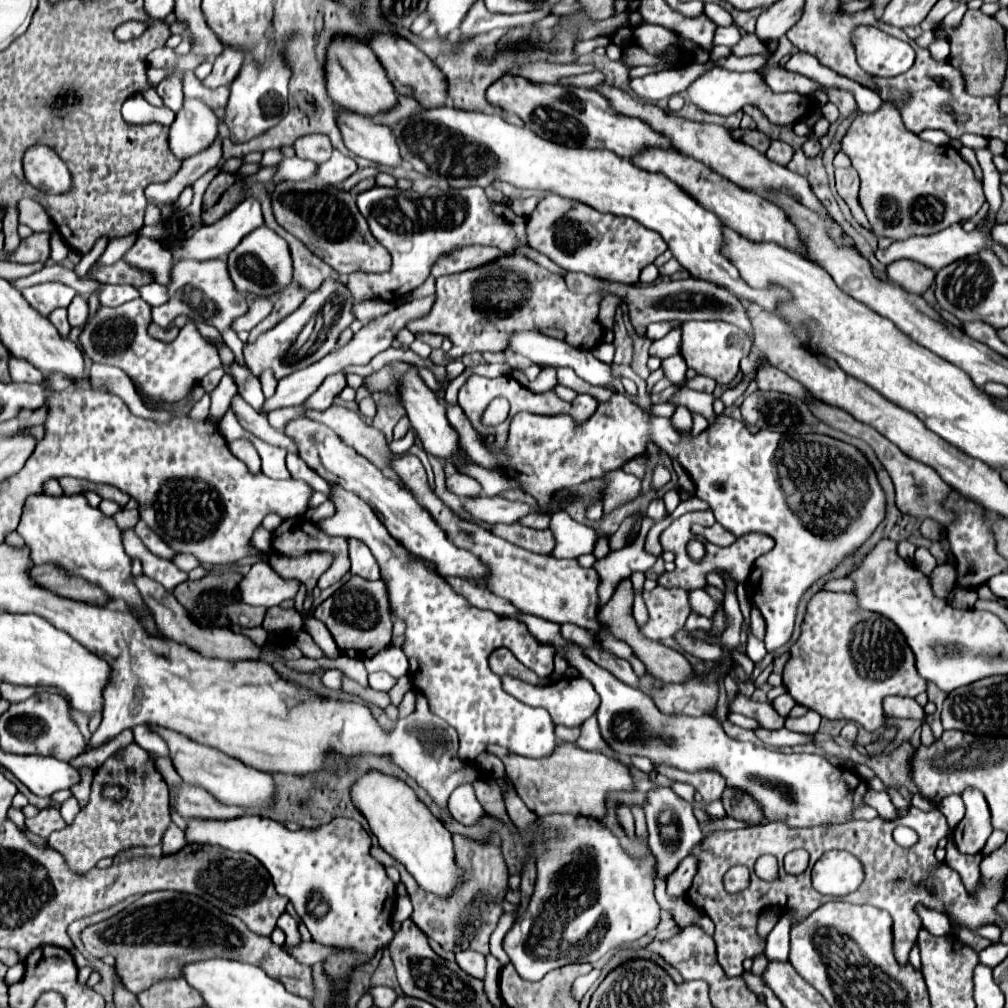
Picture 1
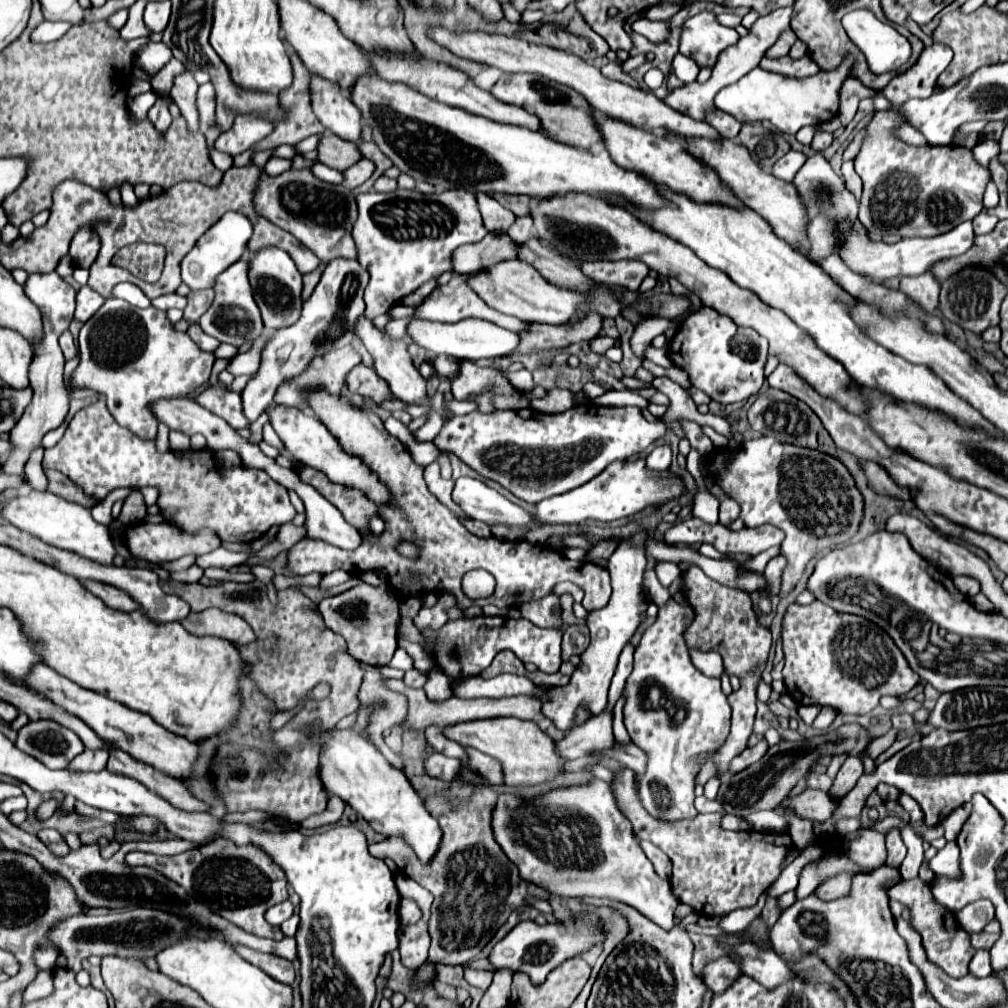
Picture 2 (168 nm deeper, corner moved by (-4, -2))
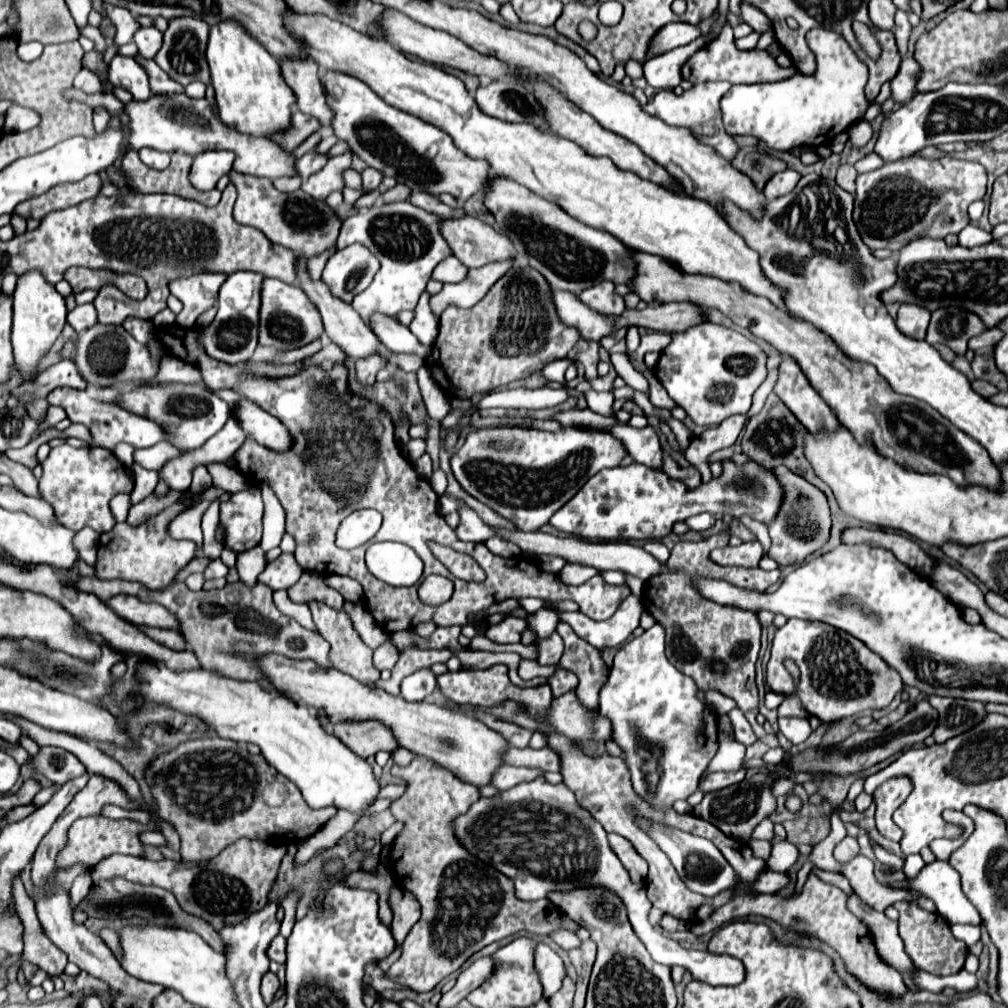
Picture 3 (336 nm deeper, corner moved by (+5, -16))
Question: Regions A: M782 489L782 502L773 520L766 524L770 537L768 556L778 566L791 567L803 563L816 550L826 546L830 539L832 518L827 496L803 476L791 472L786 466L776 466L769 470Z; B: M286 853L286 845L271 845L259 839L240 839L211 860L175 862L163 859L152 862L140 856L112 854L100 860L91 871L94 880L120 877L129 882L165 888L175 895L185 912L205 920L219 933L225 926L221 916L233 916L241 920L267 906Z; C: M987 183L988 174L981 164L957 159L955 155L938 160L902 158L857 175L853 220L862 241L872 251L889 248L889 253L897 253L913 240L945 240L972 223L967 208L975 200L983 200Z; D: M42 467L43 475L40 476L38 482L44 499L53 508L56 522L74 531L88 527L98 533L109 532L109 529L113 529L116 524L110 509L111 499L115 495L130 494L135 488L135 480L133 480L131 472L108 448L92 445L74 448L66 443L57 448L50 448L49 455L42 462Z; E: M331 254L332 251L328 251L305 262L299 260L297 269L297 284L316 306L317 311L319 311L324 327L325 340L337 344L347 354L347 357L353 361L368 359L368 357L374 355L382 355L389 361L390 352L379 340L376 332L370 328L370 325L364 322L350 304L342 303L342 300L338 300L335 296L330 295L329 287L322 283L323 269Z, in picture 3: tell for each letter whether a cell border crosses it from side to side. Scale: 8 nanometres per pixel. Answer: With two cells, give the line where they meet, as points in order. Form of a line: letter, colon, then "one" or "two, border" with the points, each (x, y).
A: one
B: one
C: one
D: one
E: two, border (305, 262), (306, 275), (312, 280), (320, 280)

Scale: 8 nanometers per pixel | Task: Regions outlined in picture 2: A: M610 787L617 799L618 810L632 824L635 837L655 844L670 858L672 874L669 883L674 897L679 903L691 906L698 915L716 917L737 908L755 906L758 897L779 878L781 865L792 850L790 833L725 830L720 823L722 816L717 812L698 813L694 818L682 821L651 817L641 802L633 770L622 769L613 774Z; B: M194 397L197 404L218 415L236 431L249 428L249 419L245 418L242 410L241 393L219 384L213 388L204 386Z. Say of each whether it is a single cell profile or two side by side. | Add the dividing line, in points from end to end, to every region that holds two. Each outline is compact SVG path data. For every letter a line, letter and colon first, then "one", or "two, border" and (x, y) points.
A: one
B: one

